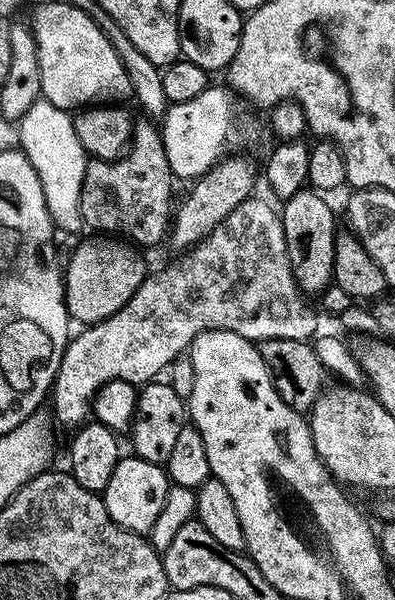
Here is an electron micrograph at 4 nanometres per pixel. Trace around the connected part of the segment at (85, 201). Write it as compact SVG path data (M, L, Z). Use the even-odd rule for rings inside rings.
M142 118L135 123L132 147L127 155L119 160L91 159L86 165L82 193L80 194L80 214L87 229L95 228L95 233L105 234L110 238L121 238L131 245L158 244L167 239L172 223L172 204L170 195L174 192L176 177L168 166L168 158L162 152L162 138L153 121Z

